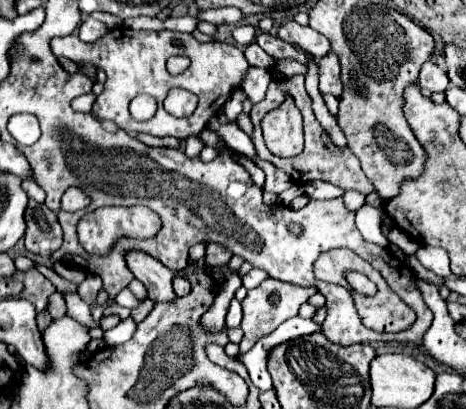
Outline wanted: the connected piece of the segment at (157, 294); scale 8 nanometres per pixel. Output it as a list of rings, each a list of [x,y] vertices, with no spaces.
[[[127,251],[125,259],[127,259],[127,267],[135,275],[135,279],[139,279],[147,287],[149,299],[153,299],[155,303],[175,299],[175,293],[171,289],[175,271],[171,271],[159,259],[151,257],[149,253],[143,253],[143,251]]]

